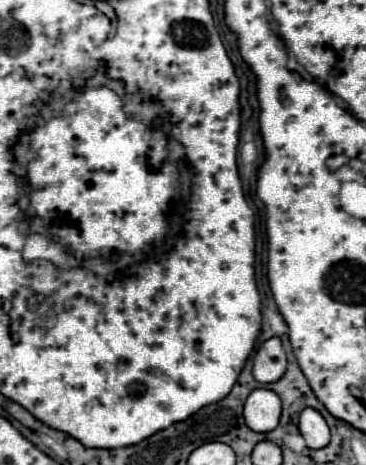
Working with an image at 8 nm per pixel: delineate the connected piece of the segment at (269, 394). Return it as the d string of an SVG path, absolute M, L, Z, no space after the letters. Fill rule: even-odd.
M257 388L249 394L243 408L245 424L255 432L271 432L279 424L281 400L273 390Z

